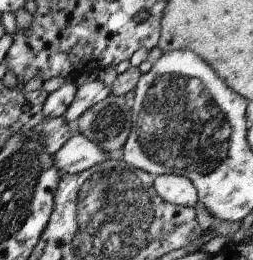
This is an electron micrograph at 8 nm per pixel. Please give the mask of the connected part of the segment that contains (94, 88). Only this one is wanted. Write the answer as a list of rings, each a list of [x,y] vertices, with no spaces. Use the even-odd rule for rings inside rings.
[[[99,80],[81,85],[76,90],[75,99],[69,104],[68,110],[62,116],[68,125],[74,125],[76,120],[95,103],[101,102],[111,95],[111,87],[105,86]]]

